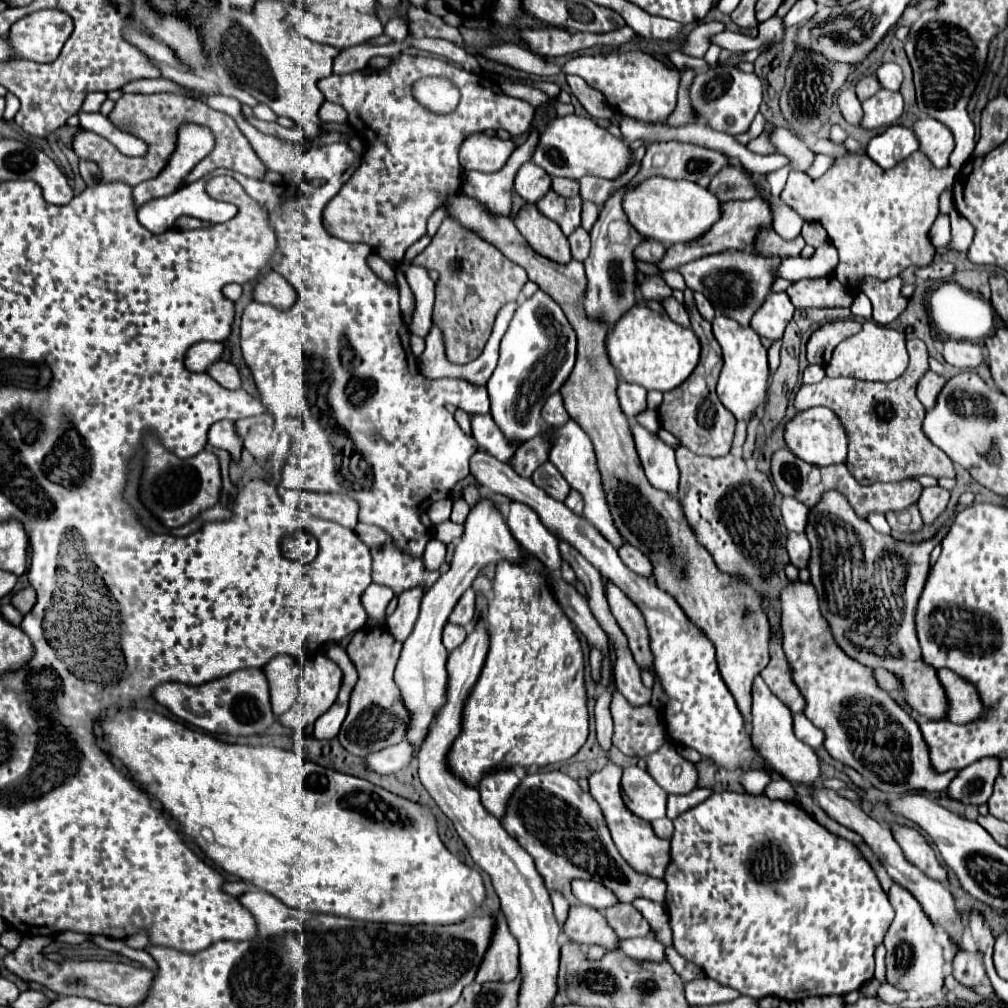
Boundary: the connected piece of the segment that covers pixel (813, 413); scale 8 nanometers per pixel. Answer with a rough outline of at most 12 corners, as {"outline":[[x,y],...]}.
{"outline":[[825,407],[785,425],[787,447],[813,465],[845,463],[847,435]]}

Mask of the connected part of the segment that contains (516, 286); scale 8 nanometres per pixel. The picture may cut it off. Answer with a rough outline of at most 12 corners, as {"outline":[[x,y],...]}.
{"outline":[[441,223],[413,265],[439,273],[433,323],[447,359],[481,355],[523,267]]}

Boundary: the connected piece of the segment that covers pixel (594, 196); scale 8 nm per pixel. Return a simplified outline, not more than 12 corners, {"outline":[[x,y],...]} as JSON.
{"outline":[[641,163],[631,166],[617,181],[603,177],[581,177],[581,197],[603,207],[611,189],[628,183]]}

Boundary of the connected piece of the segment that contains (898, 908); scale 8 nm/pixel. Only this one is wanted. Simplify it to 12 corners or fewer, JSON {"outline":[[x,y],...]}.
{"outline":[[894,883],[883,939],[887,983],[919,997],[943,989],[929,917]]}

